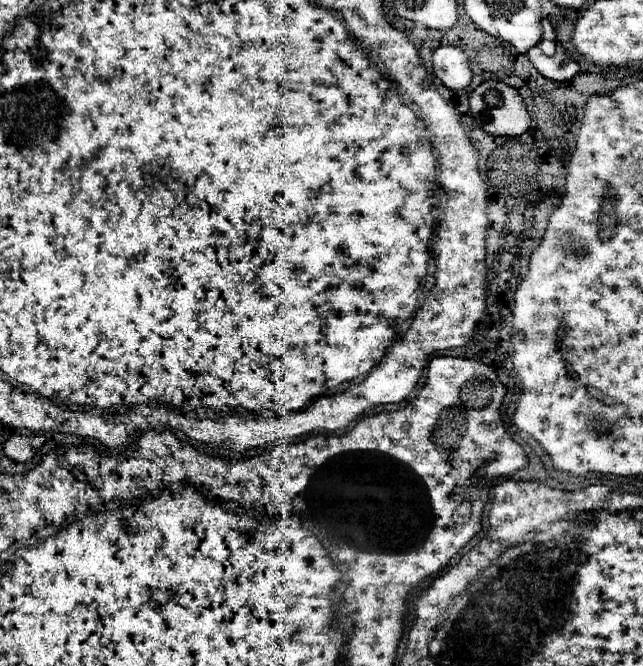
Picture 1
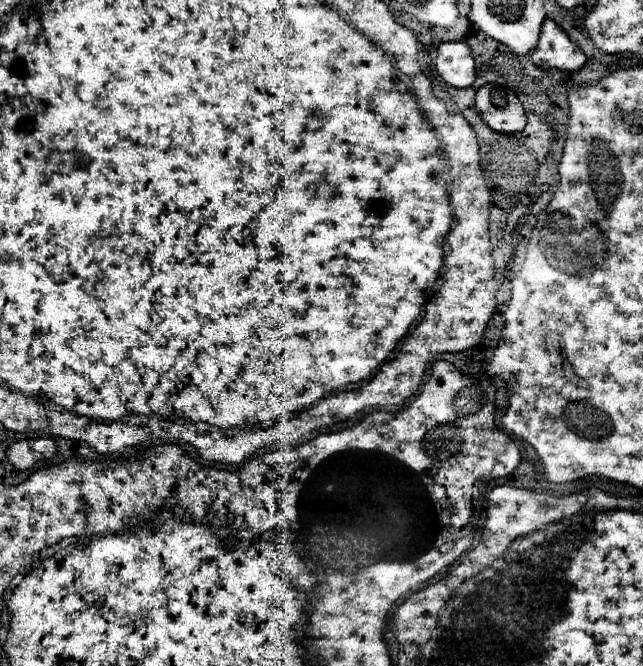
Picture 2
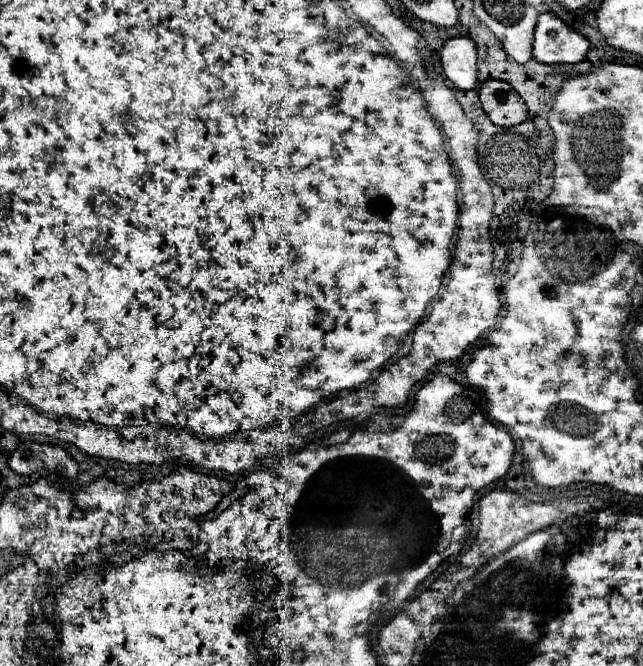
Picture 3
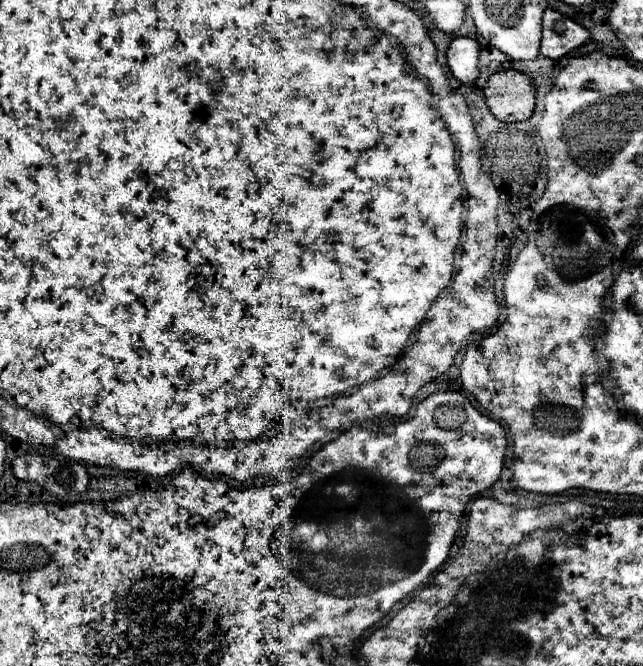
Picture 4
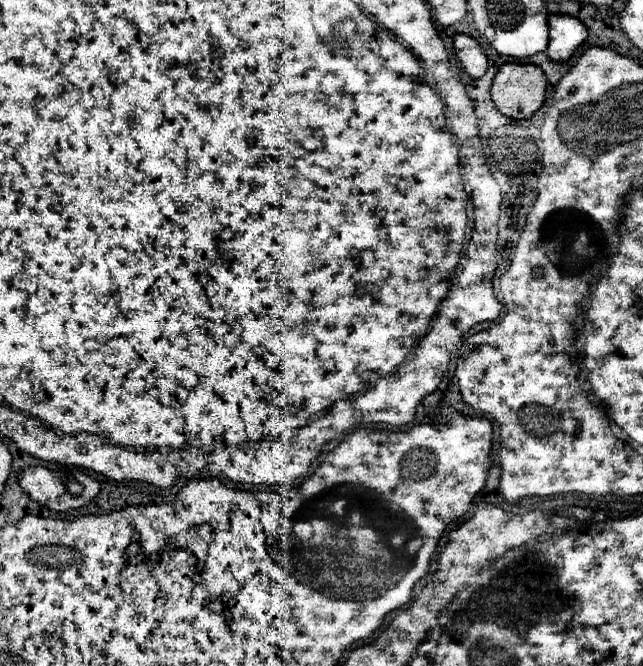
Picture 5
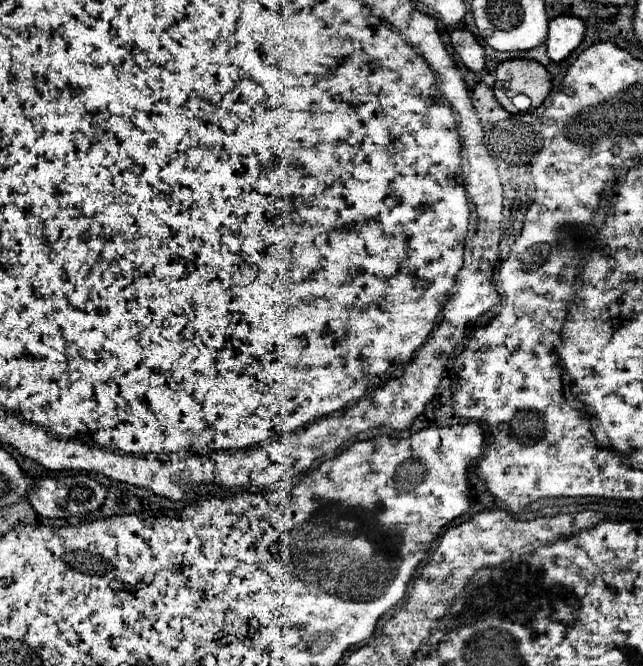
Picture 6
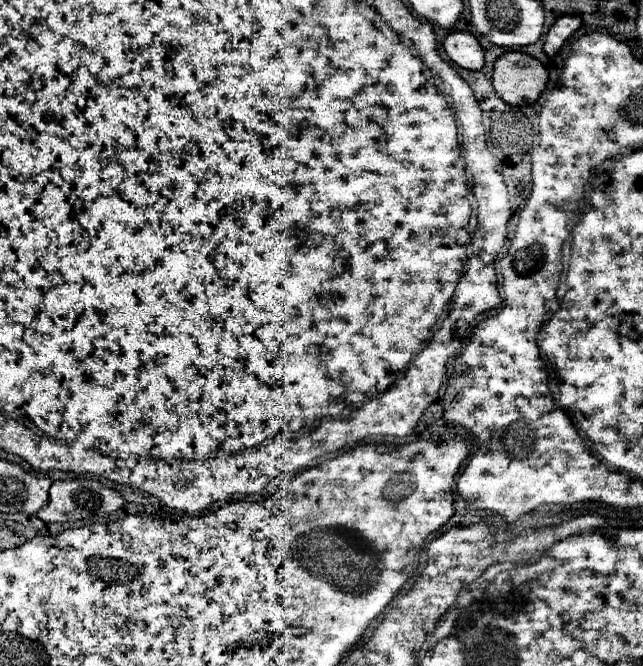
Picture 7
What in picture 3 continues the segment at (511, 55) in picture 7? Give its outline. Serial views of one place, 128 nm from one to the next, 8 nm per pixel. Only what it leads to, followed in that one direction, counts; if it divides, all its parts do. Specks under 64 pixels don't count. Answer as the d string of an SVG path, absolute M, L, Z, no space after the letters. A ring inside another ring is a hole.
M486 80L480 86L480 102L488 118L500 128L522 124L528 118L524 100L504 80Z

